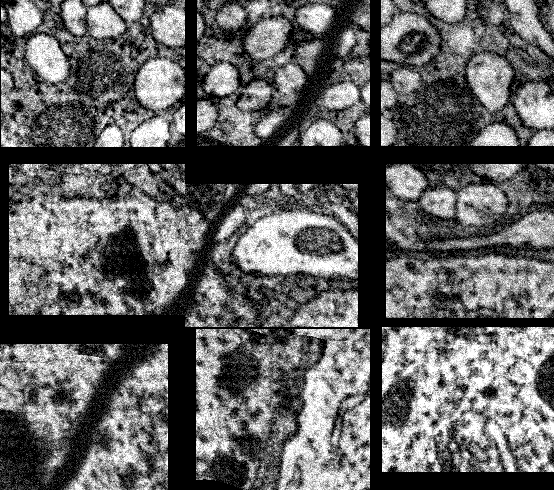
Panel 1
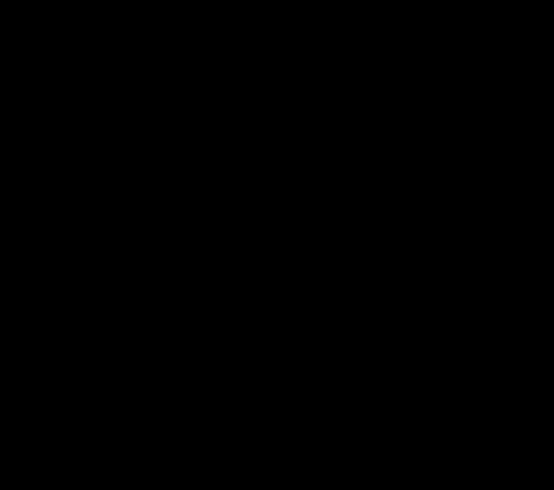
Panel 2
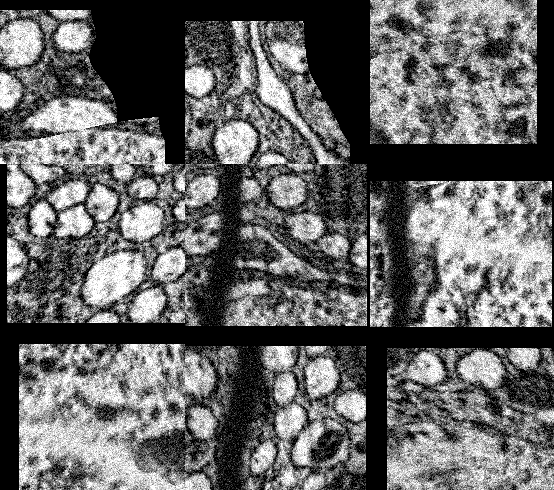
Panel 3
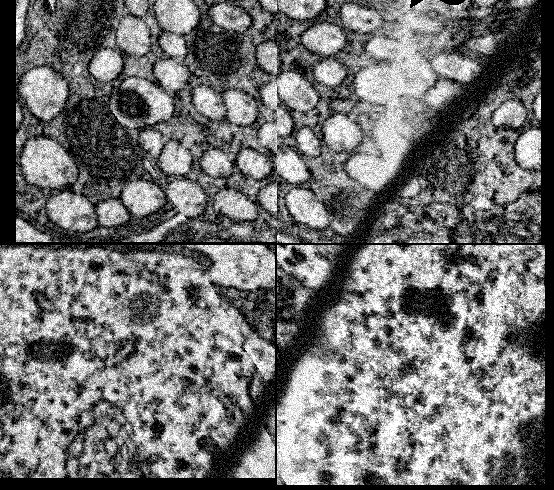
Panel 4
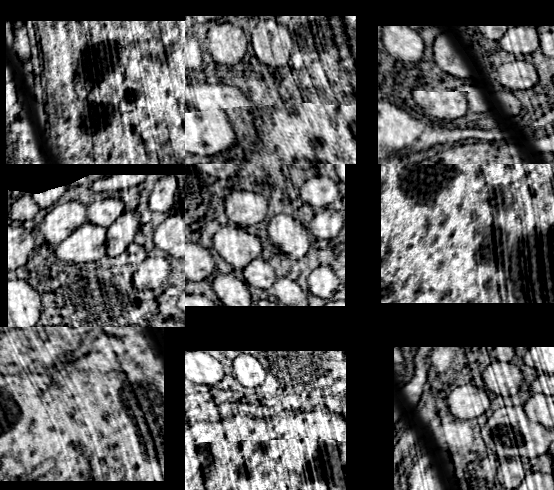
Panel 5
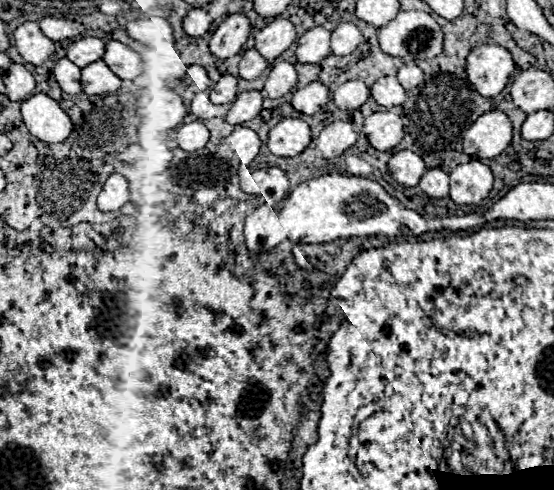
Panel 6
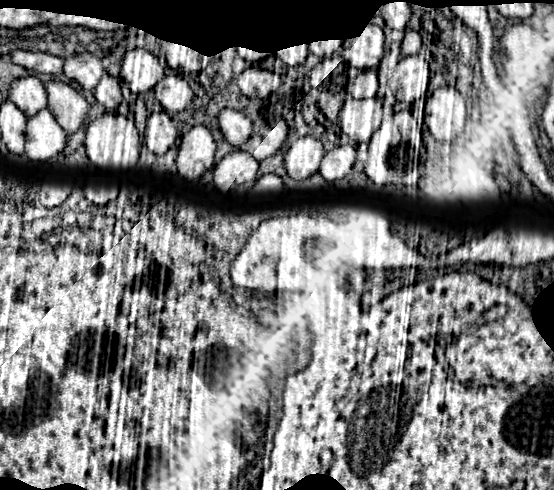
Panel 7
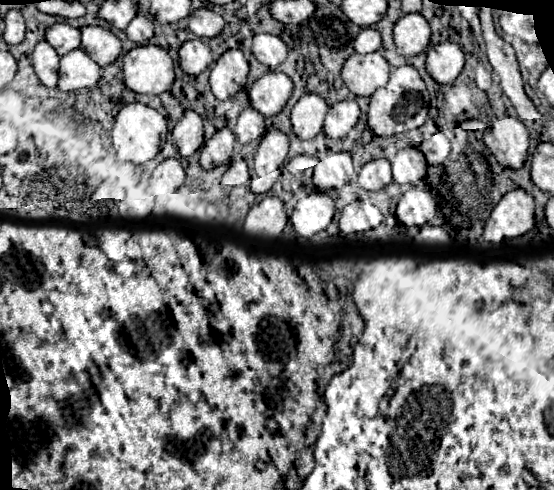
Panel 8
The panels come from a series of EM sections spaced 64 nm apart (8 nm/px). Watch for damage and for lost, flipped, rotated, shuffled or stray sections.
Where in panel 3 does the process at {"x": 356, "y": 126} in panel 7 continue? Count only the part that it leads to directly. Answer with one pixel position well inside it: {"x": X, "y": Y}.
{"x": 288, "y": 422}

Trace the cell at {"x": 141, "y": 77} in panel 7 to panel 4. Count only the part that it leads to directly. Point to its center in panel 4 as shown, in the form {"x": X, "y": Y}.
{"x": 358, "y": 19}

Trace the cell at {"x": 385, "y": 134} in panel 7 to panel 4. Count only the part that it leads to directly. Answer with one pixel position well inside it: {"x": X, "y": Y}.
{"x": 138, "y": 103}

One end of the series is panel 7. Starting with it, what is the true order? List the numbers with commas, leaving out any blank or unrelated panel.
7, 8, 5, 1, 6, 3, 4

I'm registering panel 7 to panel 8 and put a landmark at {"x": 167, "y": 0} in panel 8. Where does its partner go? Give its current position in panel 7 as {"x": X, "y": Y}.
{"x": 140, "y": 64}

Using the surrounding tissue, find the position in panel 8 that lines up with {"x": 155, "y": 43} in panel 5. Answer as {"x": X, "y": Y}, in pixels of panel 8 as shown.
{"x": 215, "y": 323}

